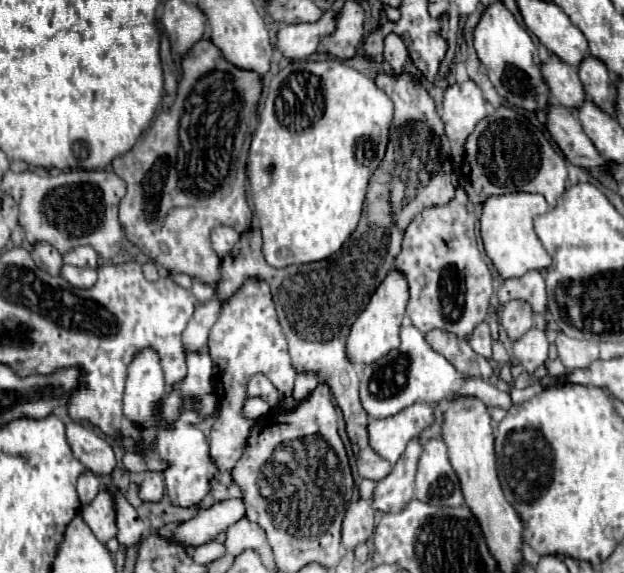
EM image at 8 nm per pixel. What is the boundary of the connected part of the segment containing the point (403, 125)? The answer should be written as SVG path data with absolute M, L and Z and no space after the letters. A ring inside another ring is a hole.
M377 73L377 85L393 99L393 121L389 129L387 153L379 167L373 171L367 187L365 207L357 229L351 233L353 239L345 241L345 245L331 255L329 259L307 263L307 265L289 265L283 269L275 269L265 263L259 253L259 237L261 231L253 225L245 231L233 251L223 259L221 281L215 291L215 297L199 305L189 319L183 331L183 347L187 351L209 353L207 335L213 323L219 317L219 309L225 299L229 299L247 277L265 279L271 287L273 301L281 319L281 327L287 335L291 365L297 373L317 373L319 381L327 383L331 393L335 395L337 407L343 411L345 431L349 435L351 447L359 449L357 453L357 471L361 477L371 481L381 481L391 473L391 463L381 459L367 441L367 413L359 401L359 369L347 359L345 341L353 321L367 307L373 291L385 279L387 271L393 267L395 257L401 251L401 239L415 215L431 205L445 205L455 187L451 183L451 151L449 139L443 131L443 121L435 111L435 103L431 95L421 85L419 77L409 73L387 75ZM361 455L361 469L359 469Z

